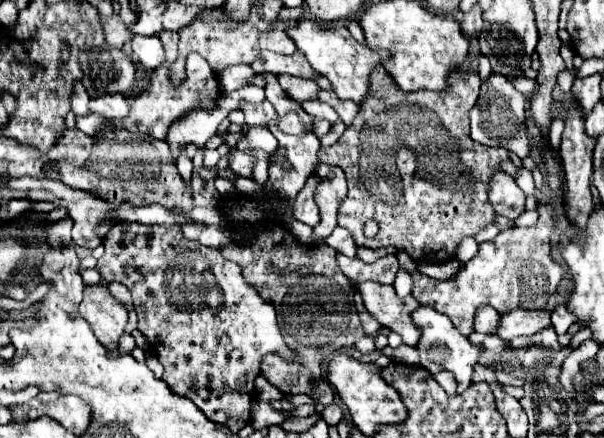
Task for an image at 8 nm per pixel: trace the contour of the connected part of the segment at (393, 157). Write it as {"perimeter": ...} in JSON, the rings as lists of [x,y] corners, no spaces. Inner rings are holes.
{"perimeter":[[[384,67],[372,73],[372,89],[366,95],[366,101],[360,107],[360,115],[354,119],[350,127],[346,127],[344,135],[338,143],[328,149],[320,149],[320,161],[328,161],[332,165],[340,165],[348,179],[348,195],[340,203],[338,209],[338,225],[346,227],[358,247],[398,247],[410,253],[414,261],[426,263],[442,263],[456,255],[456,249],[462,237],[476,235],[488,223],[494,223],[494,207],[488,201],[486,185],[494,171],[498,171],[502,161],[510,161],[510,155],[502,147],[484,147],[478,145],[470,137],[468,113],[478,99],[480,79],[476,71],[454,71],[450,73],[452,89],[444,91],[414,91],[404,93],[396,87],[392,77],[384,71]],[[368,127],[378,127],[376,131],[368,131]],[[470,165],[480,165],[480,171],[472,171]],[[374,219],[378,223],[378,235],[368,239],[364,235],[364,223]]]}

